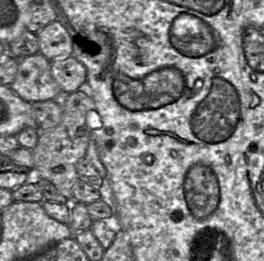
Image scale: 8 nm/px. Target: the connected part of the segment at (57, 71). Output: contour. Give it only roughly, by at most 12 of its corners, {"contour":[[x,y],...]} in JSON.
{"contour":[[73,56],[52,60],[64,94],[86,87],[86,67]]}

